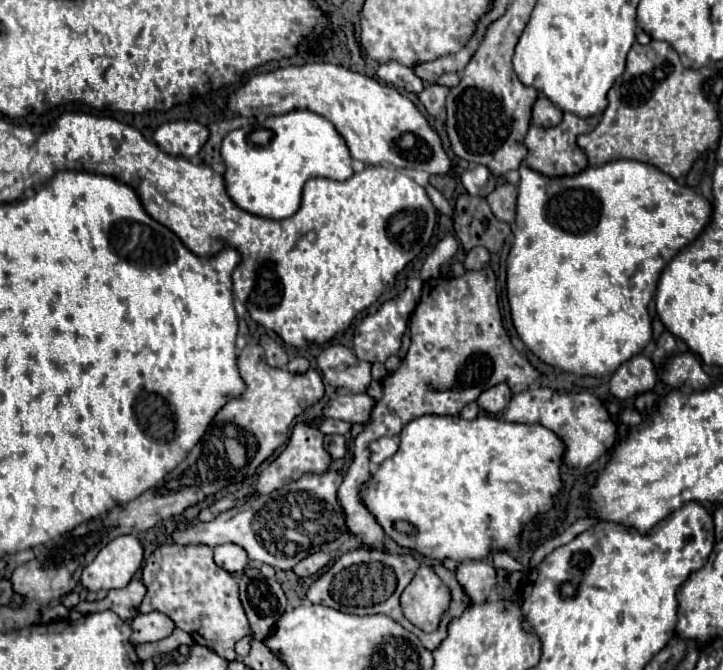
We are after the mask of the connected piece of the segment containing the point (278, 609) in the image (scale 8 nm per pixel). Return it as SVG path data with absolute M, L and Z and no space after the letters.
M247 567L239 577L239 595L247 613L253 637L265 639L287 611L287 597L275 579L265 579L255 567Z

